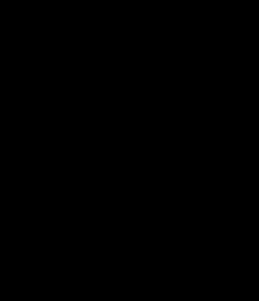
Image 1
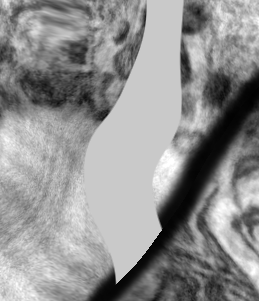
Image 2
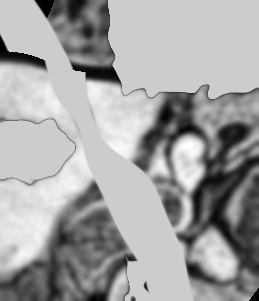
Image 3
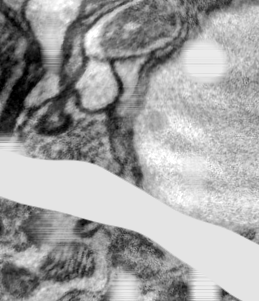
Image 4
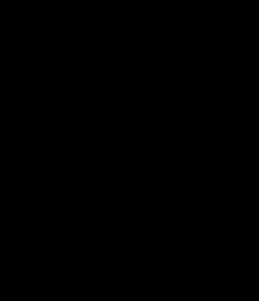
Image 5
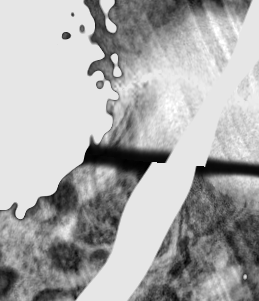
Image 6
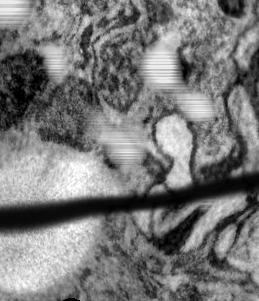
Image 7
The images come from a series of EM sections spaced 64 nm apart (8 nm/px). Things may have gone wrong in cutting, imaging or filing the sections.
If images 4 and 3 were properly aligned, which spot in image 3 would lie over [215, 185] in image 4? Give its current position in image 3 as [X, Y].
[34, 81]

